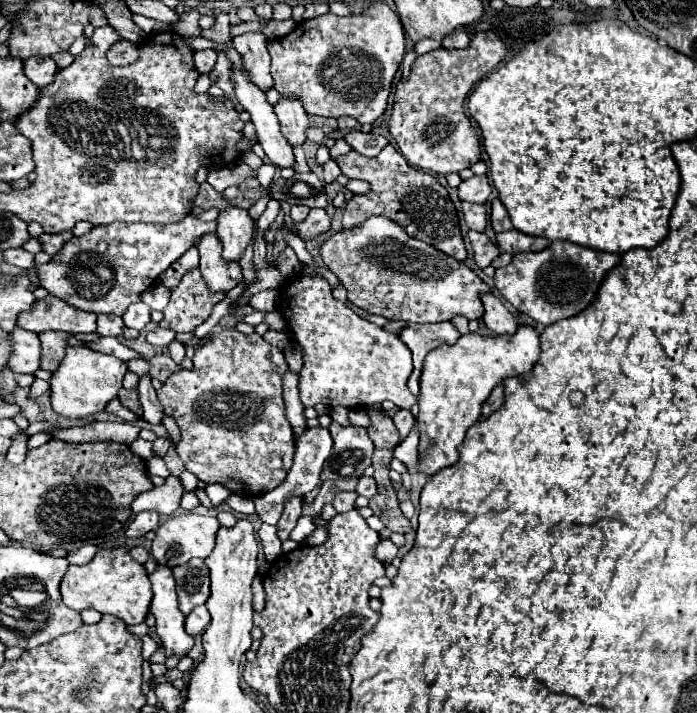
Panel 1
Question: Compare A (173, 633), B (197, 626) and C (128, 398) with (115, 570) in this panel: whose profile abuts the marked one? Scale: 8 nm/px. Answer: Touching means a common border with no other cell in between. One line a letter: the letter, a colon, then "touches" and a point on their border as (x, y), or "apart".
A: touches (151, 591)
B: apart
C: apart

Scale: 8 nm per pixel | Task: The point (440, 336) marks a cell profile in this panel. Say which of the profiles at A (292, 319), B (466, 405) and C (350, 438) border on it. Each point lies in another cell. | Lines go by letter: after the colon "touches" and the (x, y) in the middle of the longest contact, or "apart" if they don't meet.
A: touches (411, 365)
B: touches (426, 357)
C: apart

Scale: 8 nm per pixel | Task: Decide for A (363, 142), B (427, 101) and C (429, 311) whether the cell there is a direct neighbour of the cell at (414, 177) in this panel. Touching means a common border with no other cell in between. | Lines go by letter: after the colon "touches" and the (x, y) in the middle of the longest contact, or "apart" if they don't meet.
A: touches (368, 156)
B: touches (411, 164)
C: touches (408, 234)

